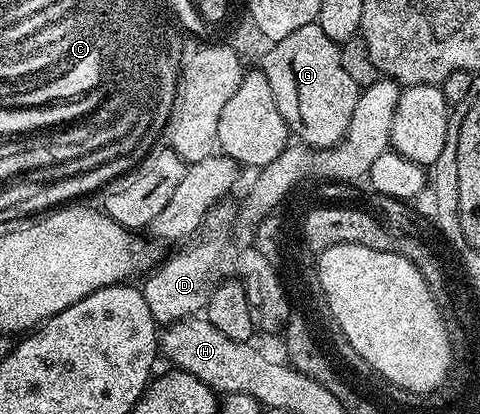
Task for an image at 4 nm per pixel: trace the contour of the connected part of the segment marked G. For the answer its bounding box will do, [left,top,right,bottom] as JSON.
[260,24,360,148]

